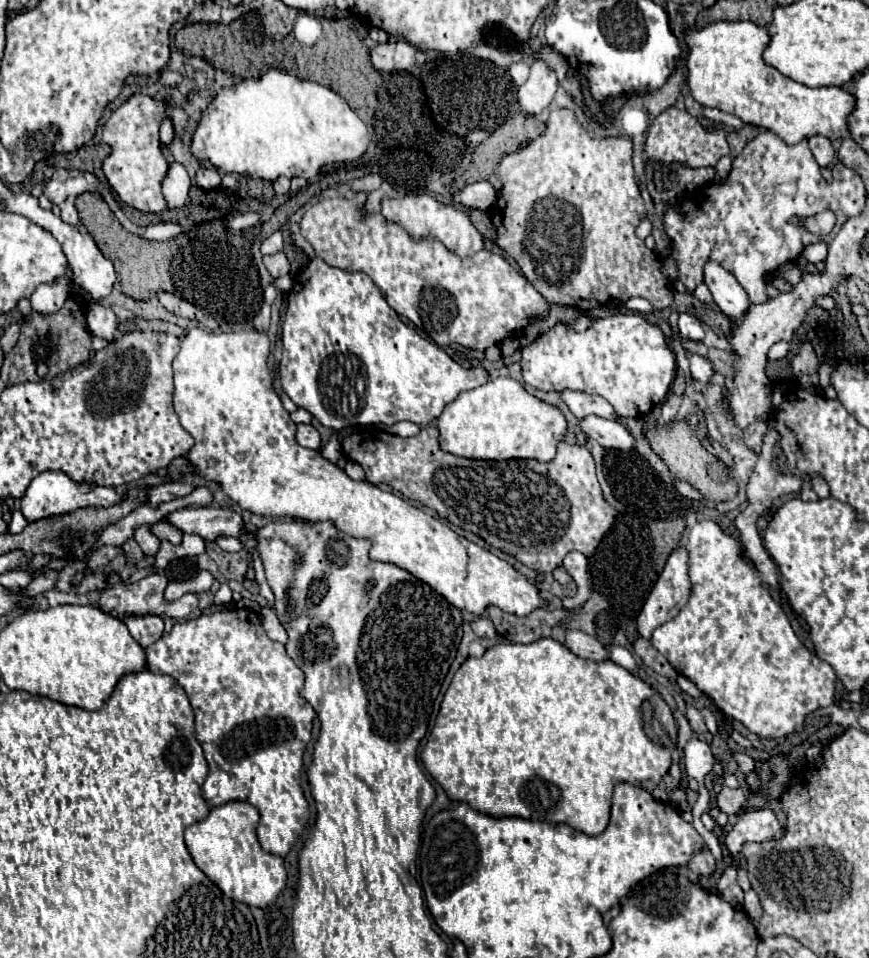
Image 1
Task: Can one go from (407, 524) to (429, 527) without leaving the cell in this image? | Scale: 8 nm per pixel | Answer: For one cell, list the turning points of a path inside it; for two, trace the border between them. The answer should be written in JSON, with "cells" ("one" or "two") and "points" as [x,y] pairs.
{"cells":"one","points":[[418,525]]}

